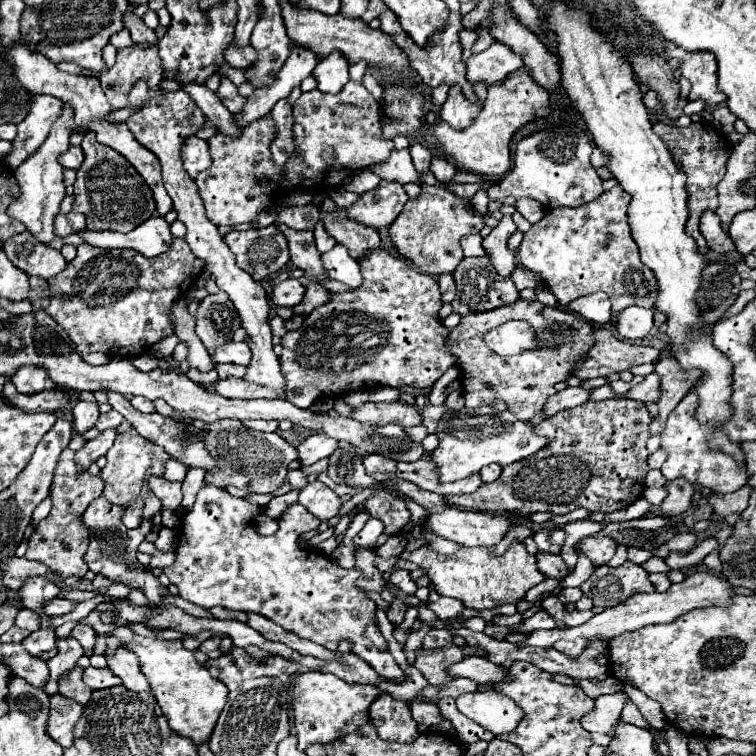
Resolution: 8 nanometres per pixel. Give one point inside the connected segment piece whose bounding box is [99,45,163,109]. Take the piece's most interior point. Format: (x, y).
(136, 62)

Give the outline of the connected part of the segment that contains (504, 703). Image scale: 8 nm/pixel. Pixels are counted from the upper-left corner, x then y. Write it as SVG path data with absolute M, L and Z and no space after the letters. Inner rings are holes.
M493 689L485 693L463 693L455 699L455 705L459 713L473 719L493 735L513 731L523 717L523 711L509 697L503 697Z

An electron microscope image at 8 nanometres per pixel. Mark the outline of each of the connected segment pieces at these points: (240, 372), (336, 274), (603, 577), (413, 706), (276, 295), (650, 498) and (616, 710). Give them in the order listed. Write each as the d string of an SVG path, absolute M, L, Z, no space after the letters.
M215 365L217 373L219 373L219 379L227 379L227 377L243 377L245 375L245 367L241 365Z
M335 245L331 251L321 255L323 267L331 279L337 279L349 287L359 287L361 285L361 271L359 263L347 253L347 247Z
M625 561L619 567L601 565L595 567L593 575L581 585L585 597L591 597L595 605L615 607L621 601L627 601L635 591L651 593L653 585L649 583L649 573L631 561Z
M413 701L409 703L409 709L411 709L411 715L417 723L423 723L427 727L433 727L435 731L435 725L439 723L441 715L439 715L439 709L431 703L421 703L421 701Z
M285 279L271 291L271 303L283 307L295 307L303 299L305 287L297 279Z
M665 486L656 490L656 492L650 492L650 490L643 491L643 497L654 507L659 506L663 499L667 495L667 490Z
M623 693L601 695L595 701L595 707L581 719L583 729L595 731L595 733L611 733L611 725L617 725L623 703L625 703Z

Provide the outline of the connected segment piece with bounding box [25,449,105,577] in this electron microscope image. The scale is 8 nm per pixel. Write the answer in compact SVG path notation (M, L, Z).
M65 449L63 455L59 457L55 479L51 485L51 501L53 501L51 513L39 523L39 527L29 537L29 547L25 557L43 561L45 565L49 565L53 571L57 571L63 577L67 575L83 577L89 571L85 563L85 551L91 539L89 537L91 531L85 527L81 517L85 509L89 507L89 503L101 495L103 485L105 481L101 475L89 475L87 471L79 471L75 465L75 451Z

